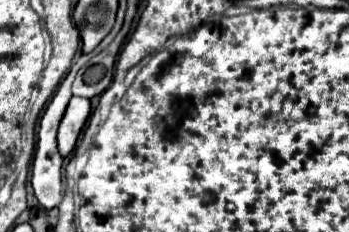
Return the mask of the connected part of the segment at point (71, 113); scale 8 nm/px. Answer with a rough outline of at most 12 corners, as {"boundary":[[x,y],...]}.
{"boundary":[[73,97],[59,125],[59,153],[67,157],[91,113],[89,99]]}

